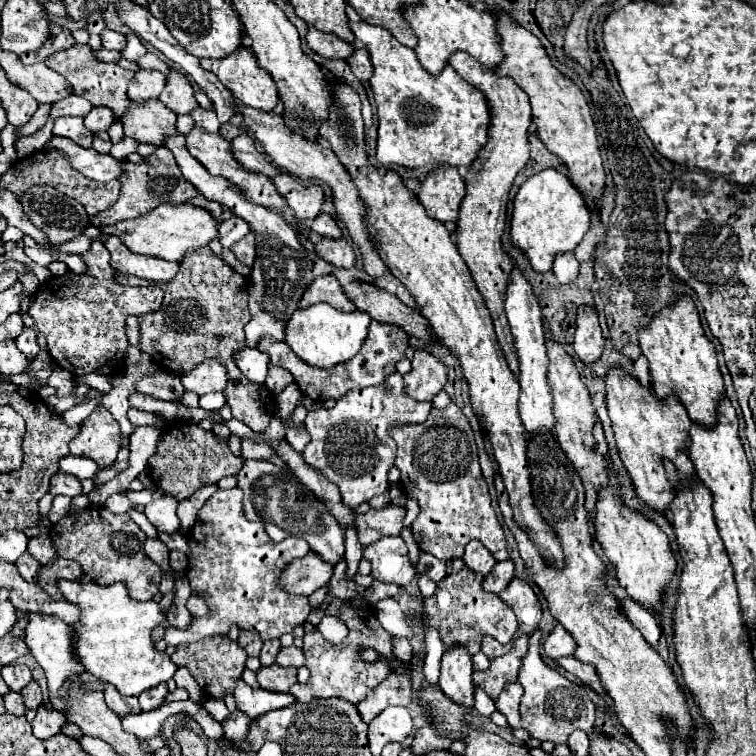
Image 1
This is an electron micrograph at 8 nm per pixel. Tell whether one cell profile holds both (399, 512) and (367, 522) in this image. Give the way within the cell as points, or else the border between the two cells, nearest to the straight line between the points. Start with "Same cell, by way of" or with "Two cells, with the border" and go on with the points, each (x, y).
Same cell, by way of (383, 515)

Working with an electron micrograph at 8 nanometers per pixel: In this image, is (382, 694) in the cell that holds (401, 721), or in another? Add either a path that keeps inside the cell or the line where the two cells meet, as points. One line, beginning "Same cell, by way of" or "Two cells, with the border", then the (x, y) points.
Two cells, with the border (368, 724), (381, 711), (390, 706), (403, 706), (407, 708)

